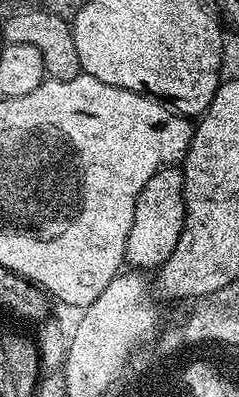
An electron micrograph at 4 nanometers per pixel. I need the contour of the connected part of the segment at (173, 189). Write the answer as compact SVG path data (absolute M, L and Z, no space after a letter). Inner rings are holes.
M181 167L162 168L156 174L152 174L152 178L148 178L144 190L140 190L136 198L132 214L132 230L128 230L126 264L138 270L150 267L153 269L162 265L170 257L172 250L176 250L176 242L180 242L185 217L184 178Z

